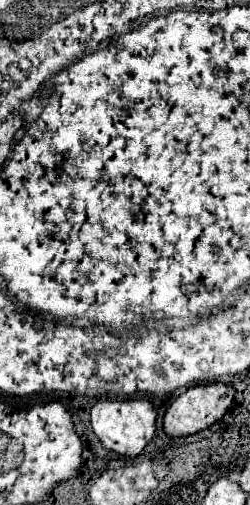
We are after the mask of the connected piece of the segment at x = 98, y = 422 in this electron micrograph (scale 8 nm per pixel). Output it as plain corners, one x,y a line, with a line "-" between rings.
149,399
127,401
97,401
91,409
91,427
101,445
117,455
137,457
155,435
157,411

